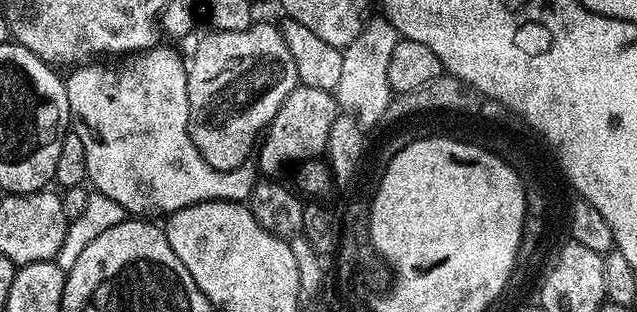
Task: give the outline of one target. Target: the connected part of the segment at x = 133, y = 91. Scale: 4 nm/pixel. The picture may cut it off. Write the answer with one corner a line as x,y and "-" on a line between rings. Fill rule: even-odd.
155,46
145,52
130,54
121,61
119,68
113,68
110,62
91,62
75,67
73,71
65,77
64,83
68,94
68,106
73,120
73,131
77,132
78,137
84,142
86,151
86,175
89,183
94,183
93,187
99,192
103,192
112,202
120,205
123,213
126,214
150,214
146,212
163,212
169,214
178,212
181,208
187,208
193,204
198,204
201,200
237,200
246,202
250,199
251,181
242,180
242,172
217,172
196,150
196,146
190,137
190,115
188,114
188,82
186,81
187,65
170,48

